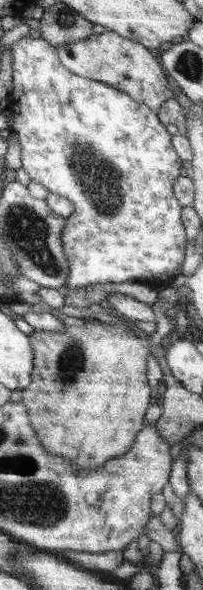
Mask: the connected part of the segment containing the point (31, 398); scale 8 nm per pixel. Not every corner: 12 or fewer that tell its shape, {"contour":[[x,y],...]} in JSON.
{"contour":[[92,318],[34,330],[23,390],[46,450],[79,469],[128,453],[148,350]]}

